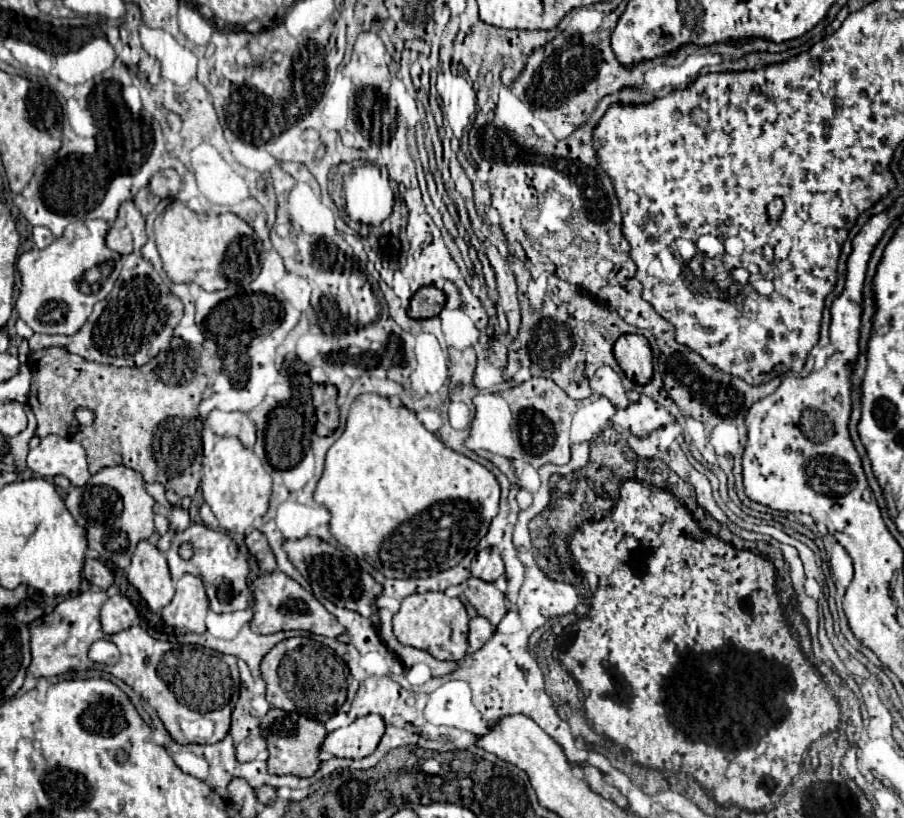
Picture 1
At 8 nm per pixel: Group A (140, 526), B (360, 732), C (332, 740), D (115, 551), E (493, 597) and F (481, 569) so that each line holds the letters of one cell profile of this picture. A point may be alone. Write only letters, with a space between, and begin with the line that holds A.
A D
B C
E
F

